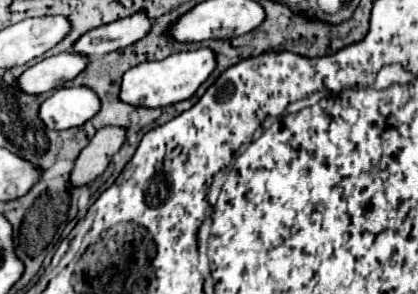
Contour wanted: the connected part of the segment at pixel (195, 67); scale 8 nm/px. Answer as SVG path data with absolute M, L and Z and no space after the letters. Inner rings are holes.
M197 48L197 50L185 50L167 56L165 60L157 62L143 62L123 74L121 92L119 98L125 104L131 106L143 106L143 108L163 108L171 106L175 102L187 100L195 94L195 90L207 80L207 76L215 68L215 54L209 48Z

